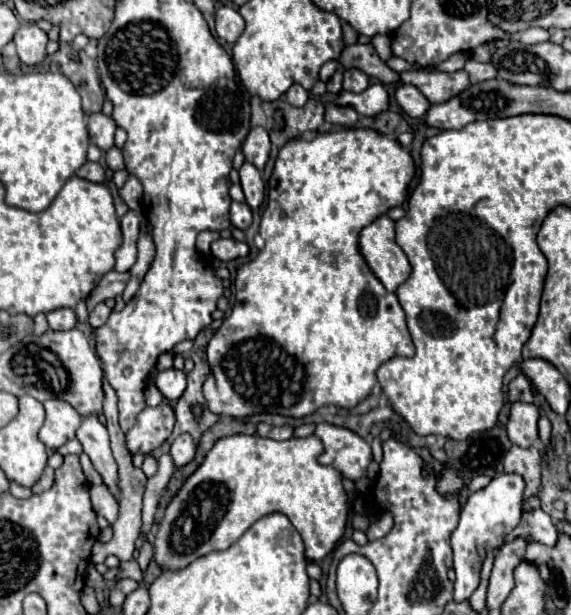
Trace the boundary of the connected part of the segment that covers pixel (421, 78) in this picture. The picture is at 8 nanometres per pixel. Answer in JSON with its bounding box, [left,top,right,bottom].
[400,70,470,104]

